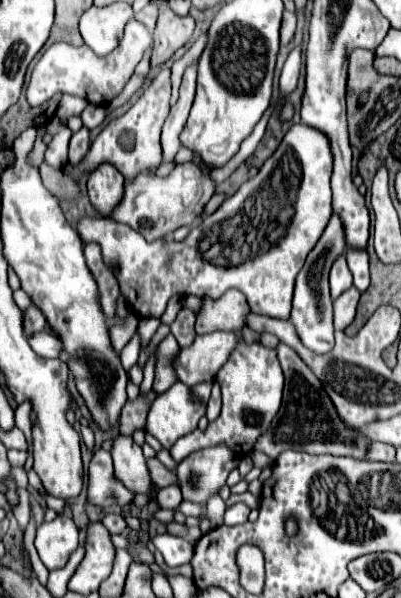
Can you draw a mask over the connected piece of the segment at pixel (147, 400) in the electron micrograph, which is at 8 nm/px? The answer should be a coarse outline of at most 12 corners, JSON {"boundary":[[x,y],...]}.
{"boundary":[[151,389],[135,401],[127,401],[119,435],[133,435],[145,427],[151,401],[157,393]]}

